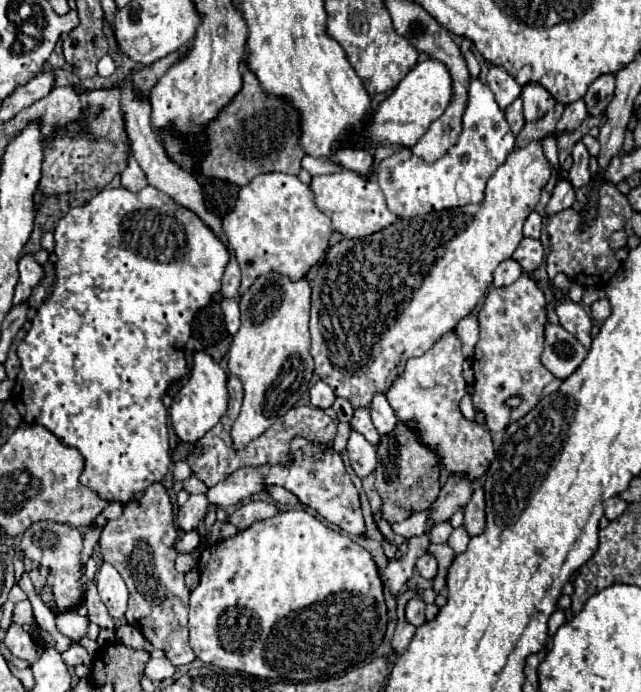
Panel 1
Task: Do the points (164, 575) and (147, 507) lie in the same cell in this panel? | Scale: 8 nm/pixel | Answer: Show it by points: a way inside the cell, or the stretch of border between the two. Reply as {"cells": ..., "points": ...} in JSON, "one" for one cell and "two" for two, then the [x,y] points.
{"cells":"one","points":[[154,540]]}

